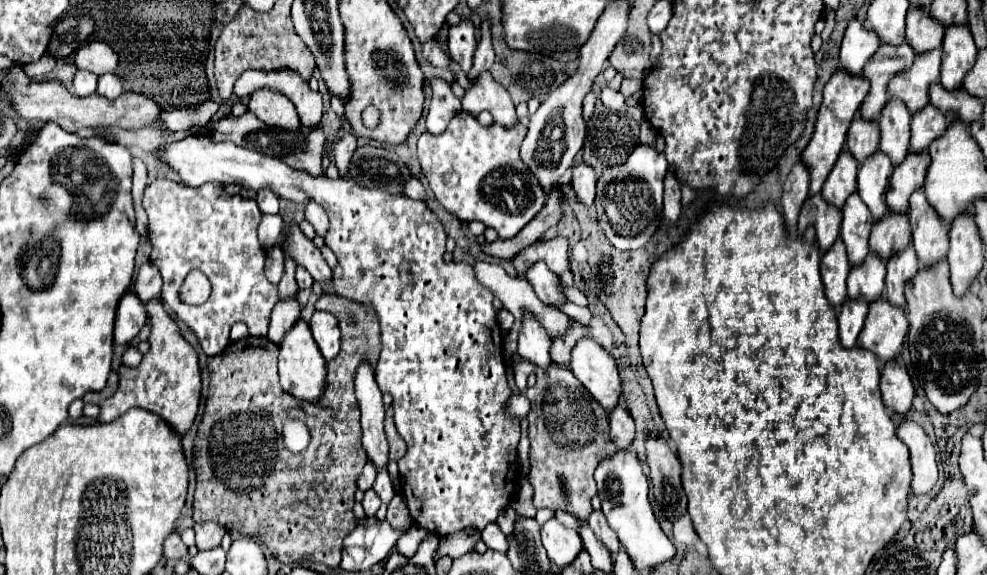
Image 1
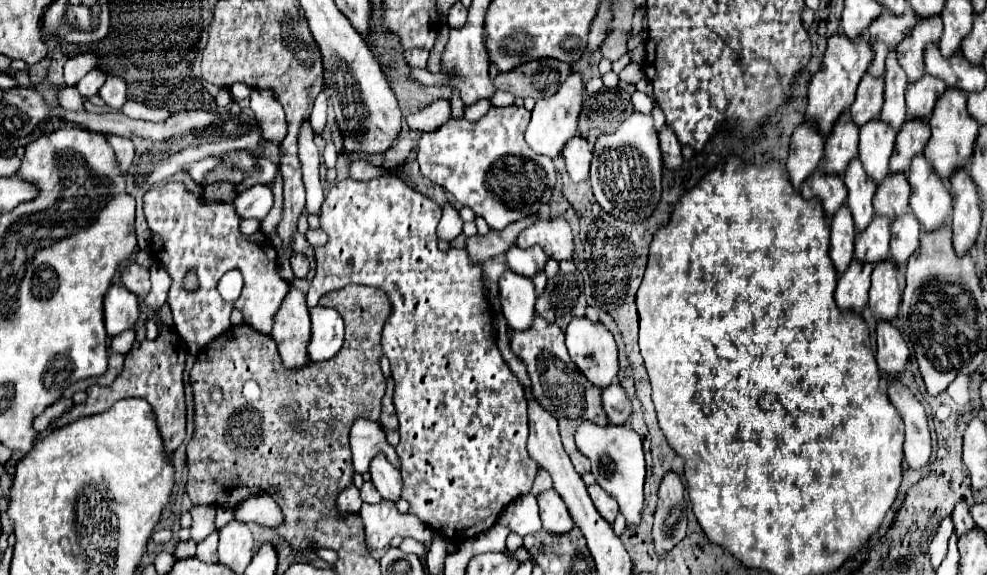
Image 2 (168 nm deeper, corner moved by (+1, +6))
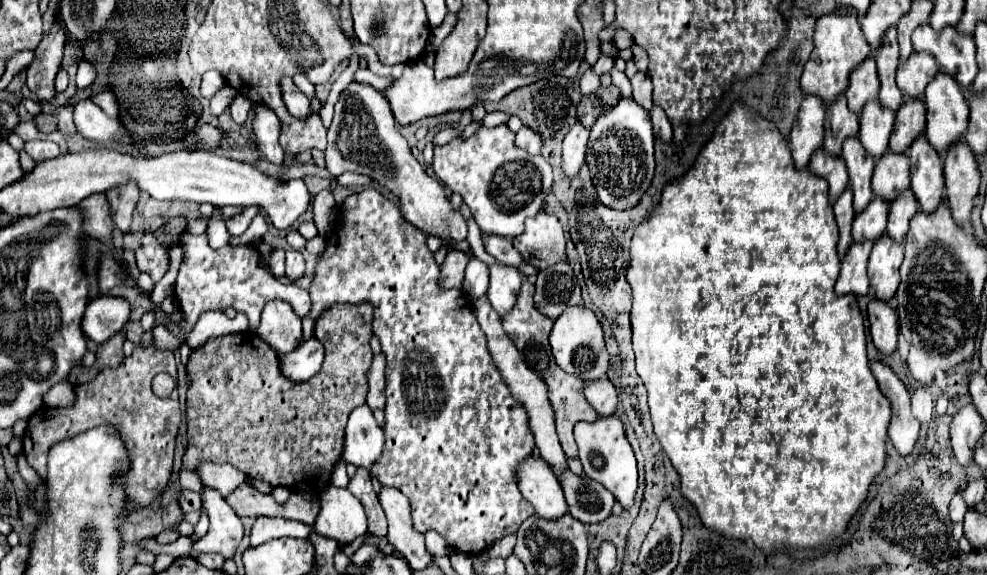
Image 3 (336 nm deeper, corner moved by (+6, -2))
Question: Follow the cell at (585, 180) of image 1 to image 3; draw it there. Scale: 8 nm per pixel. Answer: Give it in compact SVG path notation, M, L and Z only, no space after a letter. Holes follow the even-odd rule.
M576 121L568 135L564 137L564 173L576 175L584 163L584 153L586 153L586 143L588 143L588 129Z

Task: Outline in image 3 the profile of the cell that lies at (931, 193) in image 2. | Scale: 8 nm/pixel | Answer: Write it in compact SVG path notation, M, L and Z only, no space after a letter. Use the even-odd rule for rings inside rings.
M920 135L912 147L908 147L910 157L910 189L914 191L920 209L924 213L932 213L940 199L944 197L944 173L942 173L942 157L932 151L928 139Z

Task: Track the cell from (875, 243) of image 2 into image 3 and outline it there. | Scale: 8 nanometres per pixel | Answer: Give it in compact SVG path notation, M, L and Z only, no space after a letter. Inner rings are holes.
M872 197L872 203L854 217L852 221L852 237L854 241L876 241L886 231L886 219L888 219L888 203L884 199Z

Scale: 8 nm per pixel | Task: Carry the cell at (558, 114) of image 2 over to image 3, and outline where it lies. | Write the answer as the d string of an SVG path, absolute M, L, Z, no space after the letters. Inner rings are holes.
M522 127L518 133L516 133L516 147L528 151L530 155L538 155L540 149L542 149L542 141L538 137L538 133L534 133L532 129L528 127Z

